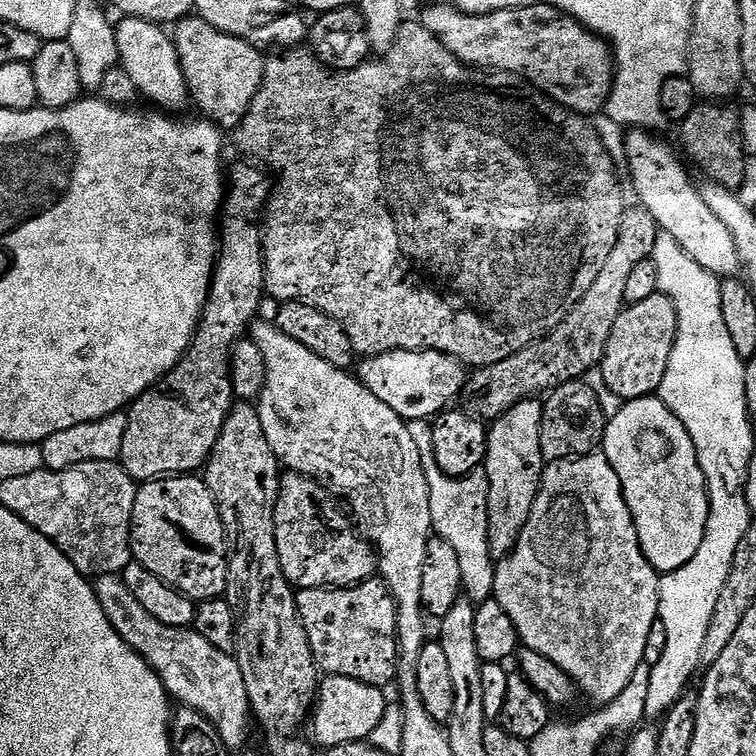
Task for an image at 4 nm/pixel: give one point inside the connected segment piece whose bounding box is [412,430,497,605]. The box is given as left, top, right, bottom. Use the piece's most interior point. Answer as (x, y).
(458, 504)

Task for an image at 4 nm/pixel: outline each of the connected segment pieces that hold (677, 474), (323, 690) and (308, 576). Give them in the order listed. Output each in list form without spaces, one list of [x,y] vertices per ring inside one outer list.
[[[655,395],[629,400],[607,417],[602,455],[618,474],[640,549],[650,566],[660,574],[686,566],[702,546],[708,521],[708,483],[686,426]]]
[[[324,676],[319,681],[314,711],[310,716],[311,739],[319,747],[321,744],[321,749],[324,750],[343,744],[367,741],[374,734],[378,722],[382,722],[388,709],[390,700],[384,695],[386,695],[385,689],[376,688],[366,682],[358,682],[354,678]]]
[[[291,470],[281,475],[274,526],[278,558],[293,589],[352,588],[377,575],[376,549],[356,531],[351,519],[336,507],[337,501],[317,480]]]

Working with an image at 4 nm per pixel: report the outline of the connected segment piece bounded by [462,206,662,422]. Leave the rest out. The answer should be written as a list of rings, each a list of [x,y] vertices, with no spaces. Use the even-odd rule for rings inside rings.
[[[639,206],[629,207],[620,223],[618,242],[610,253],[610,258],[606,258],[602,274],[598,274],[594,286],[586,290],[582,302],[578,302],[572,313],[543,340],[526,346],[518,354],[502,362],[475,369],[464,385],[463,411],[478,420],[494,422],[498,417],[507,414],[518,402],[539,397],[539,392],[551,393],[553,388],[561,388],[567,380],[587,377],[604,359],[606,342],[610,342],[610,330],[614,330],[618,314],[626,307],[624,295],[630,270],[651,257],[656,239],[660,235],[660,228],[646,209]]]

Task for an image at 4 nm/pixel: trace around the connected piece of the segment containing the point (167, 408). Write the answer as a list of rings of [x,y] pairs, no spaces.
[[[252,162],[231,165],[227,173],[227,188],[222,205],[222,219],[218,224],[218,244],[221,250],[216,261],[216,273],[208,291],[208,301],[192,345],[176,367],[157,383],[154,390],[141,394],[127,409],[126,438],[122,438],[119,463],[128,476],[137,482],[159,480],[169,476],[196,474],[207,465],[214,446],[222,434],[222,426],[234,407],[232,390],[232,350],[238,341],[245,339],[251,325],[257,323],[260,304],[266,299],[264,291],[264,234],[262,221],[272,199],[274,184],[268,181],[269,173]]]

